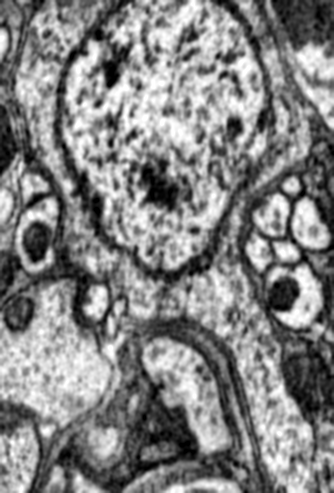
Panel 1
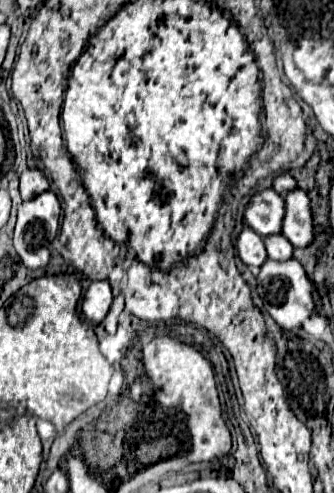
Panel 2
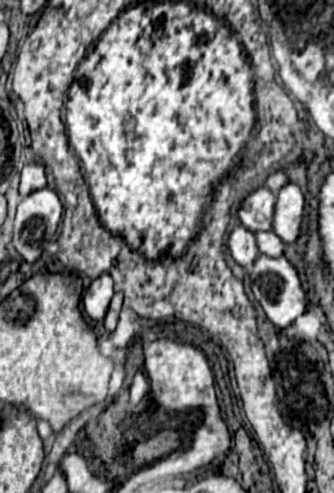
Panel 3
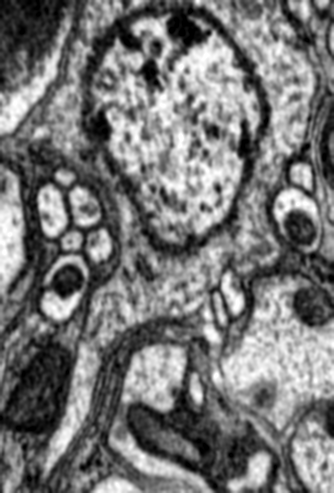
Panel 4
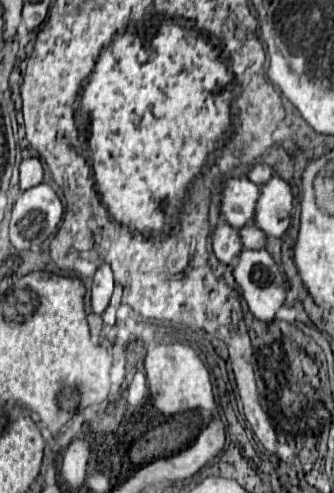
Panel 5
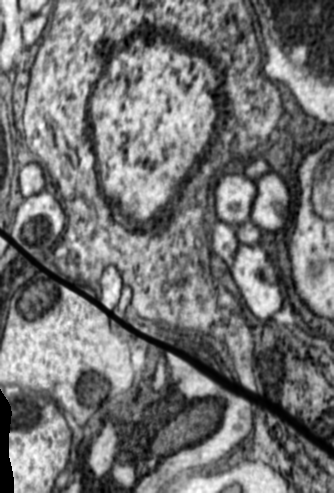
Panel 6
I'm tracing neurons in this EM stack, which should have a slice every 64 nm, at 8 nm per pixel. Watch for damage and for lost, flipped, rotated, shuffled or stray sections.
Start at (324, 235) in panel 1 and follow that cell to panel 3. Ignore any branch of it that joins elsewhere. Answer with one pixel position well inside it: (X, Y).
(289, 202)

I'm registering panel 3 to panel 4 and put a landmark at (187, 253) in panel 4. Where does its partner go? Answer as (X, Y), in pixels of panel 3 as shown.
(146, 253)

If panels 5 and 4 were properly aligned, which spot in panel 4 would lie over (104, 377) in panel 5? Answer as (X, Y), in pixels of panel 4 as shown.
(229, 377)

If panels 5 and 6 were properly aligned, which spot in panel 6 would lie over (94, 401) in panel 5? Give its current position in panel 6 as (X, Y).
(117, 393)

